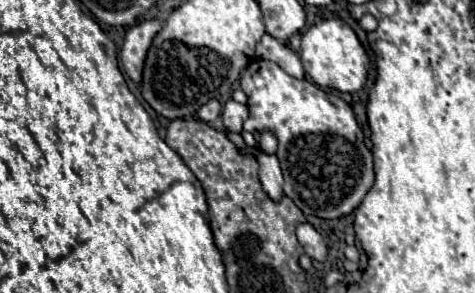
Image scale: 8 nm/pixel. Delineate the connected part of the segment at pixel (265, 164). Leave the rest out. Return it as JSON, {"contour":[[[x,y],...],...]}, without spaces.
{"contour":[[[255,149],[255,159],[259,163],[259,181],[261,181],[263,191],[273,201],[281,201],[281,197],[283,197],[283,189],[281,189],[283,175],[281,175],[277,157],[275,155],[265,155],[263,151]]]}

